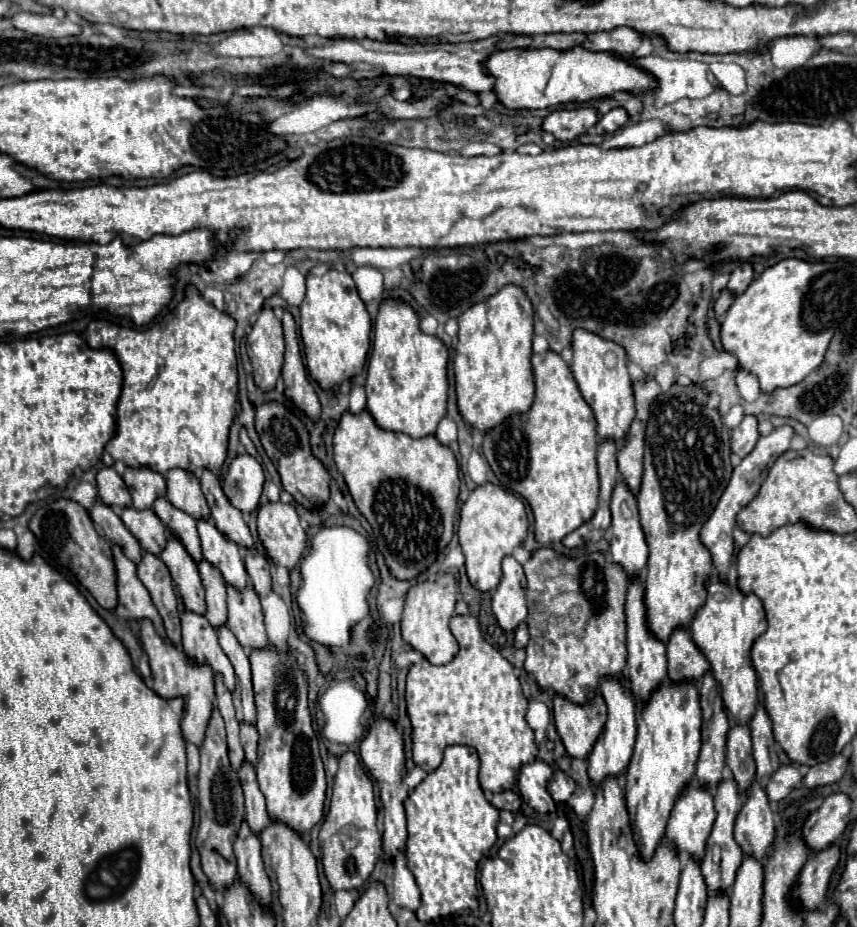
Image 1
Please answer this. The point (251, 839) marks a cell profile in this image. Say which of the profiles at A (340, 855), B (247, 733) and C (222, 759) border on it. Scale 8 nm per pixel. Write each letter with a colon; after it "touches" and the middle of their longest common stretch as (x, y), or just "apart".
A: apart
B: apart
C: touches (233, 845)

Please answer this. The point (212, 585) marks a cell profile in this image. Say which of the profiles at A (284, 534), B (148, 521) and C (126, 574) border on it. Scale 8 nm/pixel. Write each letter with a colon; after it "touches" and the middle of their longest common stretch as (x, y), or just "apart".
A: apart
B: apart
C: apart

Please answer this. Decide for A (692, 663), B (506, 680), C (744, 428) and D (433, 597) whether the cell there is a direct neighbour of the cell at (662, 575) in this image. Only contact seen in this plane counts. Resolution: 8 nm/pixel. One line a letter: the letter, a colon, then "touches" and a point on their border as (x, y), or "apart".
A: touches (673, 631)
B: apart
C: touches (730, 443)
D: apart

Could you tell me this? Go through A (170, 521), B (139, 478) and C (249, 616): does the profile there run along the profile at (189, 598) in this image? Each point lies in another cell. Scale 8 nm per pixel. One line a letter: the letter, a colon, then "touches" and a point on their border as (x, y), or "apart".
A: touches (183, 545)
B: apart
C: apart

